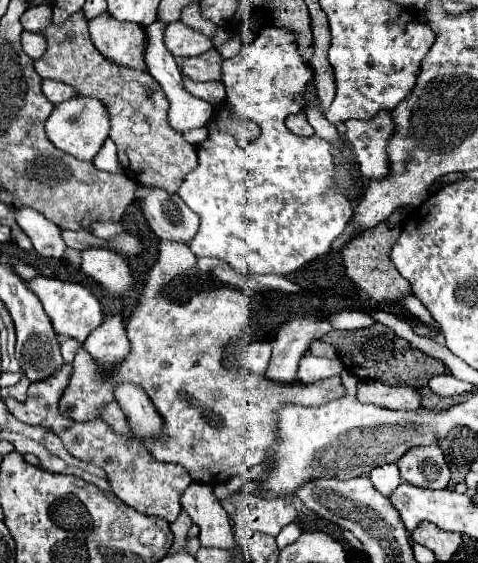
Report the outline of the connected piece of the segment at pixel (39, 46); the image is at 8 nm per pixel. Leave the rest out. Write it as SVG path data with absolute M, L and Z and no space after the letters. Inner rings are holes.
M23 31L21 33L21 43L23 43L23 51L31 57L31 59L39 59L45 49L47 49L47 41L41 33L29 33L29 31Z

